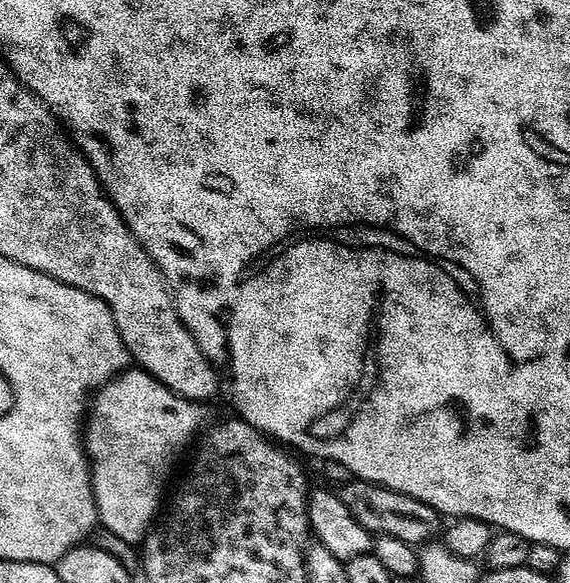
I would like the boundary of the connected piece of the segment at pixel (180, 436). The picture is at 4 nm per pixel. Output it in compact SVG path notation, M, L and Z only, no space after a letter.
M140 367L130 368L96 394L87 421L93 494L100 524L119 535L119 539L140 546L149 536L159 517L157 508L161 505L165 484L177 460L206 428L205 413L201 409L204 408L198 402L180 397Z

